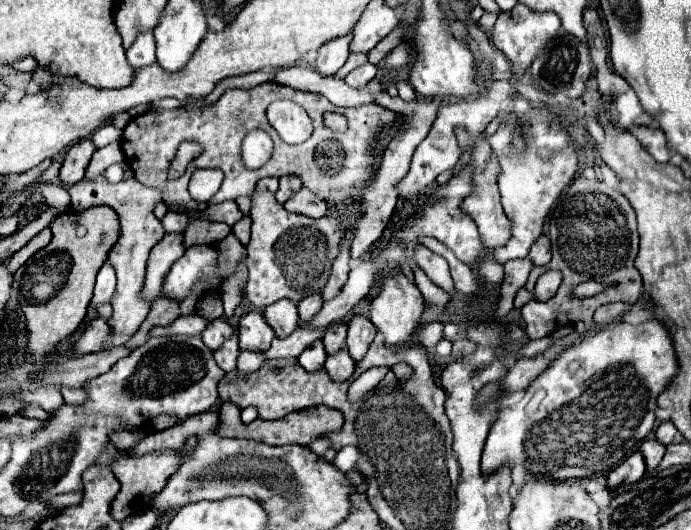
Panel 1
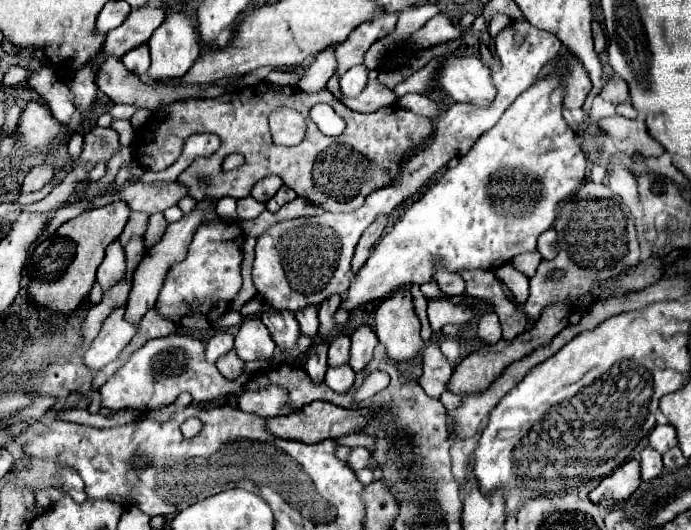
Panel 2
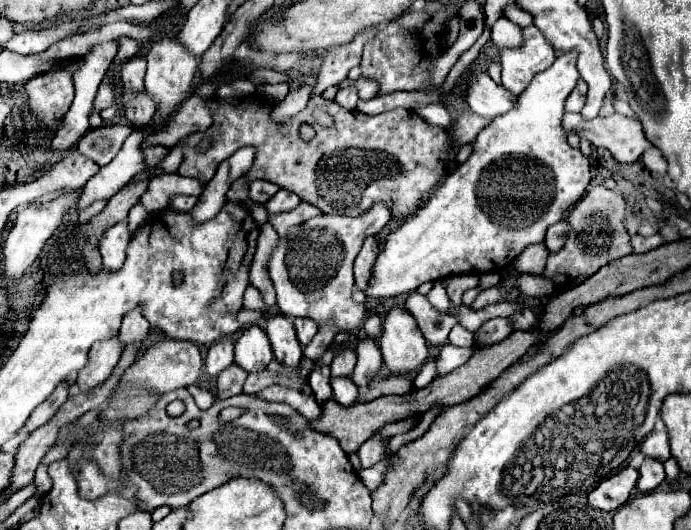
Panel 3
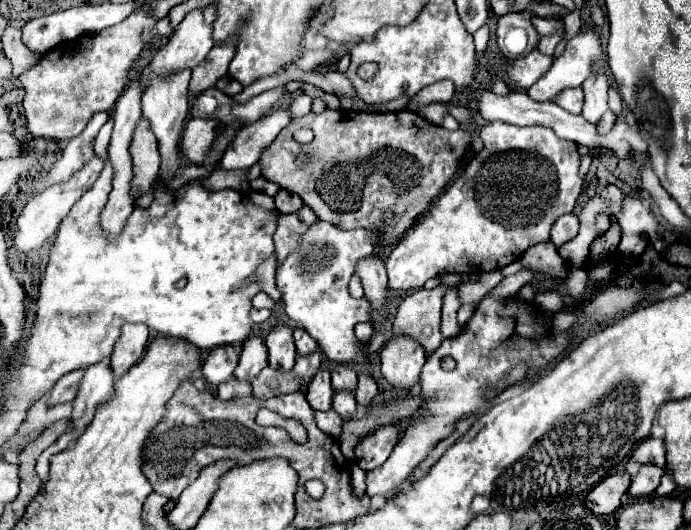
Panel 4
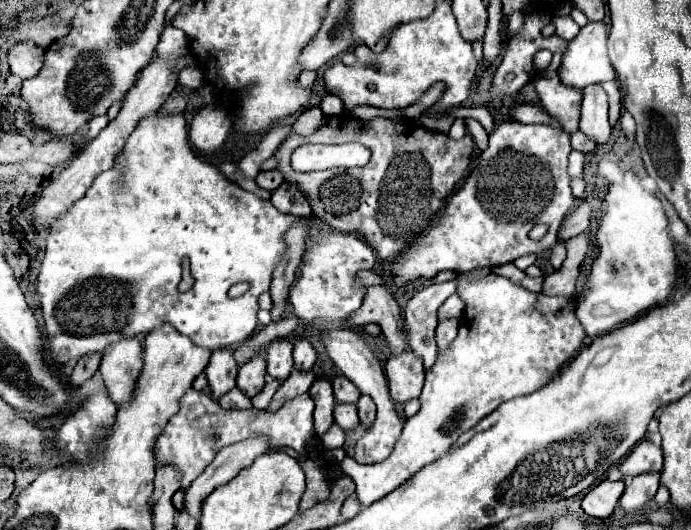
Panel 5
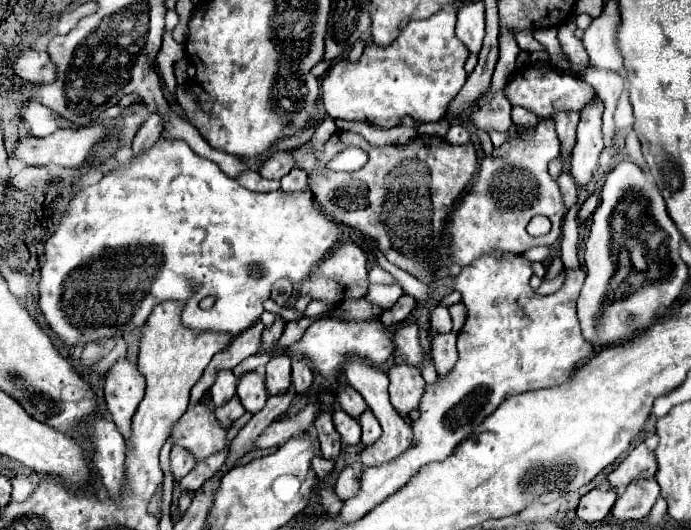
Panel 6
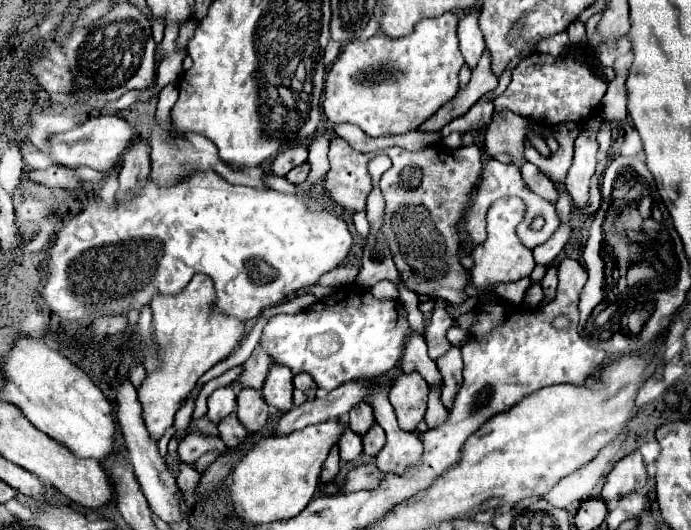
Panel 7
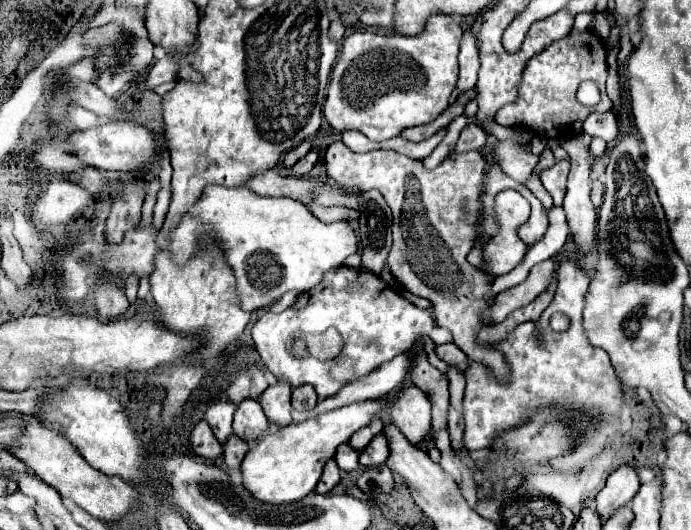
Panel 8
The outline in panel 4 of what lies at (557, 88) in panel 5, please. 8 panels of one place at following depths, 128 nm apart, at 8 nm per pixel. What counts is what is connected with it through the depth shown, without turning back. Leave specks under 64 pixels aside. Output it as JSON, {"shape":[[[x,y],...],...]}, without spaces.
{"shape":[[[582,87],[568,88],[556,98],[556,104],[572,114],[580,114],[584,106],[584,92]]]}

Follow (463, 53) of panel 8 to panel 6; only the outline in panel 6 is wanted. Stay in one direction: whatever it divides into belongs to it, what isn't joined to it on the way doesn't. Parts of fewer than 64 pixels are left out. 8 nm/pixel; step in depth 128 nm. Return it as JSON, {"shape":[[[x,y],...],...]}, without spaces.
{"shape":[[[466,2],[458,6],[458,22],[456,36],[470,52],[480,52],[484,38],[484,4],[482,2]]]}

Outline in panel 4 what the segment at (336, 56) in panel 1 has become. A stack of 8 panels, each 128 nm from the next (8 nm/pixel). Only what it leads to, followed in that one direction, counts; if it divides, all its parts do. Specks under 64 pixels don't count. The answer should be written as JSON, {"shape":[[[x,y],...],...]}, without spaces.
{"shape":[[[282,106],[264,118],[248,124],[240,134],[236,136],[236,142],[232,142],[220,160],[222,170],[250,170],[258,158],[260,152],[272,144],[272,140],[280,134],[282,128],[286,128],[292,120],[290,106]]]}

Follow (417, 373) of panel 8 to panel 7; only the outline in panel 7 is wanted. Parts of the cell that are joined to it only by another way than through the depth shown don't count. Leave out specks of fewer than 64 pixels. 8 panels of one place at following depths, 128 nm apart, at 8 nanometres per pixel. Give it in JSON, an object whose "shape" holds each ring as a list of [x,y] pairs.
{"shape":[[[418,332],[408,336],[400,366],[402,366],[402,372],[418,372],[428,384],[442,386],[442,378],[436,368],[436,362],[428,356],[424,336]]]}

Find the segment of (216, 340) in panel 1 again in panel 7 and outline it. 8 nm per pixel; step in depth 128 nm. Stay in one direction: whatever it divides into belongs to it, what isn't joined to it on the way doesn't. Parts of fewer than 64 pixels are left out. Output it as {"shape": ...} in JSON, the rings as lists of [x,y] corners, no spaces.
{"shape":[[[222,386],[208,398],[208,418],[216,424],[234,410],[236,410],[236,394],[232,386]]]}

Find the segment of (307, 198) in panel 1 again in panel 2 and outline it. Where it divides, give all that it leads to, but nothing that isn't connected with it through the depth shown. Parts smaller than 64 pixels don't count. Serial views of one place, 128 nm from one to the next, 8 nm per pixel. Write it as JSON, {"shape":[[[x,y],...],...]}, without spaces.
{"shape":[[[296,196],[292,202],[286,202],[276,214],[272,214],[272,218],[274,218],[274,222],[282,222],[282,220],[300,218],[300,216],[318,216],[322,212],[324,212],[324,208],[312,204],[310,200],[304,200],[302,196]]]}

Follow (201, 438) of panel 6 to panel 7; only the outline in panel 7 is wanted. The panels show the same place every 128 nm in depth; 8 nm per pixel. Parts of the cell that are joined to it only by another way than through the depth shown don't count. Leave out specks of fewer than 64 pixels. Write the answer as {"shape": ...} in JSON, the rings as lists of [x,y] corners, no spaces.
{"shape":[[[206,416],[192,418],[192,422],[190,422],[190,432],[208,432],[210,436],[218,436],[216,424],[212,424],[210,420],[206,420]]]}

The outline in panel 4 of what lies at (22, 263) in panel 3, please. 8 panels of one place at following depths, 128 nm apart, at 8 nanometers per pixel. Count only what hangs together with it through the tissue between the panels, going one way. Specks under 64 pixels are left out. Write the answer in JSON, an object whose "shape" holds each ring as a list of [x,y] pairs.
{"shape":[[[92,158],[80,172],[76,172],[72,176],[72,180],[62,182],[62,184],[54,184],[50,188],[46,188],[44,192],[40,192],[38,196],[34,196],[22,210],[22,214],[18,216],[18,230],[14,236],[14,248],[22,254],[28,254],[32,250],[38,250],[44,246],[44,242],[58,230],[60,222],[64,220],[64,216],[70,212],[70,208],[74,206],[74,202],[96,182],[98,174],[102,172],[104,162],[100,158]]]}

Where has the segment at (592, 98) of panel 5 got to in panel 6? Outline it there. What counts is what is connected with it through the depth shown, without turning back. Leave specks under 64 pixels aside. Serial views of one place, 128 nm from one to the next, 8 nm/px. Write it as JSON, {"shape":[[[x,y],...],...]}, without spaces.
{"shape":[[[598,98],[590,100],[580,112],[578,142],[572,150],[572,162],[570,162],[570,172],[576,178],[578,186],[584,186],[590,182],[592,172],[598,166],[596,164],[598,156],[604,150],[602,112],[604,112],[604,106]]]}

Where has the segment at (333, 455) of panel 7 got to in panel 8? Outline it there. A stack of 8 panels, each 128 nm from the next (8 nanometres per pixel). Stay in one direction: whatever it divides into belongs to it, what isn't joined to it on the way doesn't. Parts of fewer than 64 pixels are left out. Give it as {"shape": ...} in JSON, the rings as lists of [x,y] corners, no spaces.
{"shape":[[[334,458],[328,460],[328,464],[324,466],[324,474],[320,478],[320,484],[316,486],[316,492],[318,494],[328,494],[340,482],[340,478],[342,478],[342,474],[340,474],[340,468],[338,468],[336,460]]]}

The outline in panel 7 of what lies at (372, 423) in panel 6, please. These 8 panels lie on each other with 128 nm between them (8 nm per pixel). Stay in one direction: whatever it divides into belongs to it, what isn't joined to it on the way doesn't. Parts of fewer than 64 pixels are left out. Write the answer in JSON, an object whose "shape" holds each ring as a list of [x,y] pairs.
{"shape":[[[378,422],[372,424],[372,428],[362,436],[362,442],[364,442],[364,454],[376,456],[380,452],[380,448],[386,442],[386,436],[384,436],[384,430],[380,428]]]}

